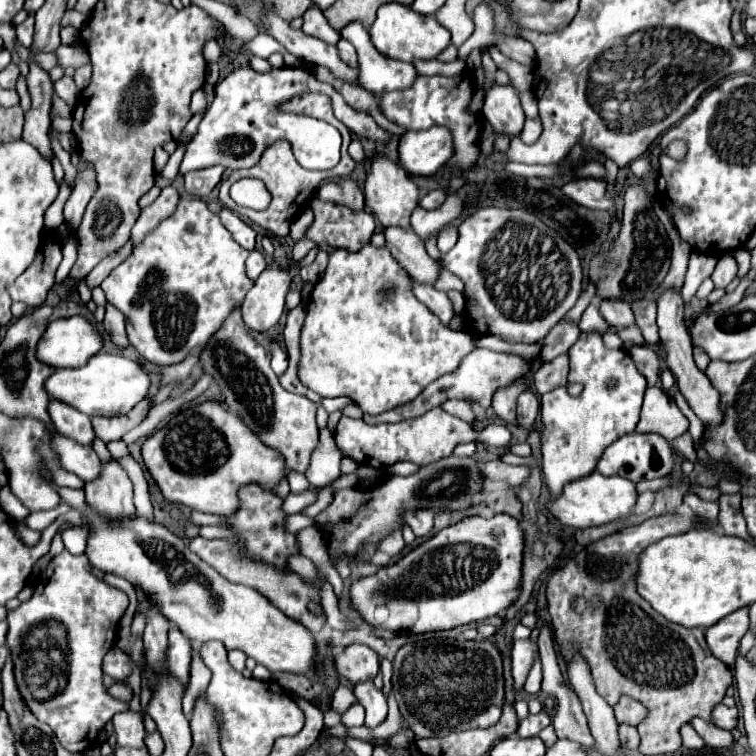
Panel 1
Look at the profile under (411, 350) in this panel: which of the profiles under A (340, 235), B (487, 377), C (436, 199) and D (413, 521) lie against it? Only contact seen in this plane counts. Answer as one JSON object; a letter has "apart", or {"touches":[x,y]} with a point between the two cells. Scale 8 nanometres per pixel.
{"A":{"touches":[351,250]},"B":{"touches":[423,390]},"C":"apart","D":"apart"}

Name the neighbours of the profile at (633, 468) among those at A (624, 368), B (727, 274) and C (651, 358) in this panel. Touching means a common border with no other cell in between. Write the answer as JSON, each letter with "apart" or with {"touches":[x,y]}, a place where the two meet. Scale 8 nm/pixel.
{"A":{"touches":[611,444]},"B":"apart","C":"apart"}

